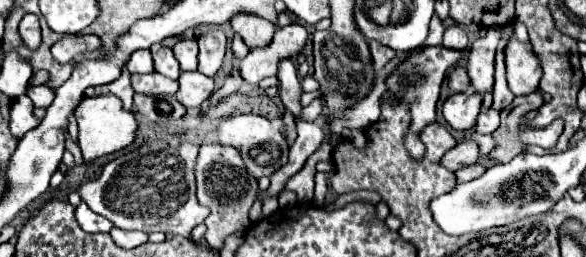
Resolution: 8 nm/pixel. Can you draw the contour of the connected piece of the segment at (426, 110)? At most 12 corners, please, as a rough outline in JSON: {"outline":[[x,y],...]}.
{"outline":[[431,46],[409,56],[391,76],[391,90],[411,104],[405,148],[421,160],[417,134],[435,122],[445,72],[459,50]]}

